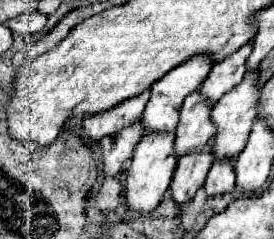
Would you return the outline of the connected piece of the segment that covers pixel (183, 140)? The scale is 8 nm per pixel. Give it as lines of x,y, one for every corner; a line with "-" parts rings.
192,92
180,110
180,122
176,128
176,154
184,156
192,148
202,148
208,140
212,140
216,126
210,116
212,104
200,96
200,92

